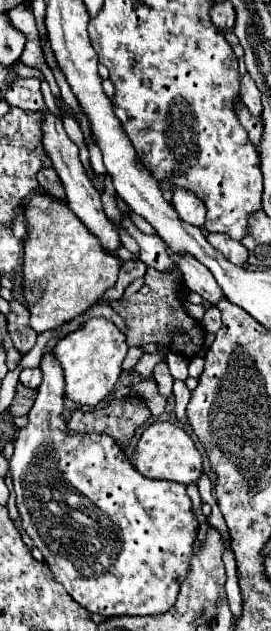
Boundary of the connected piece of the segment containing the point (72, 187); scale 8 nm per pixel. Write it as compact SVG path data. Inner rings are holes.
M50 112L46 114L46 120L42 124L42 130L44 130L44 150L48 154L48 158L52 160L52 166L58 174L58 178L62 180L62 186L66 190L66 196L68 196L68 206L70 210L78 216L78 220L82 220L82 224L88 228L88 232L96 234L104 252L112 252L112 256L118 258L118 248L120 248L120 236L118 232L114 230L114 226L108 222L104 210L102 210L102 204L100 204L100 192L90 184L82 164L80 164L80 158L78 158L78 146L66 136L64 132L64 126L62 126L62 120L52 116Z

